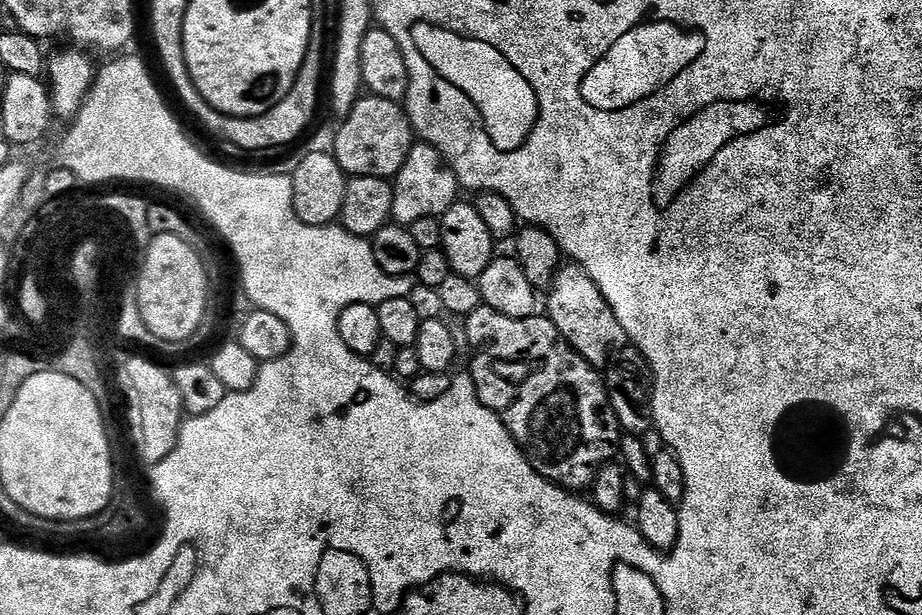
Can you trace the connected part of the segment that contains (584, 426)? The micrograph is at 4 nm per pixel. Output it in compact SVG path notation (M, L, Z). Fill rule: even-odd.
M481 306L469 314L463 324L469 349L484 342L494 344L494 334L502 334L502 328L504 334L510 334L510 340L518 340L518 348L526 346L524 360L520 362L528 366L526 370L532 376L520 386L506 386L504 392L496 390L494 412L499 414L538 474L573 494L591 489L600 467L615 457L612 455L622 437L620 423L608 401L605 377L568 344L547 315L506 318L506 314L498 314L498 310ZM530 364L538 364L538 368L530 368Z

